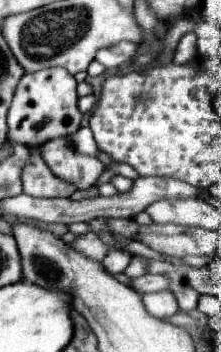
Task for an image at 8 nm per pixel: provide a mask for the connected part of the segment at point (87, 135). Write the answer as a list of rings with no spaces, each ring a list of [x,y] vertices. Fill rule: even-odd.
[[[84,126],[71,135],[71,143],[81,151],[81,153],[89,153],[89,155],[97,155],[97,145],[95,145],[95,139],[93,139],[93,133],[89,126]]]

